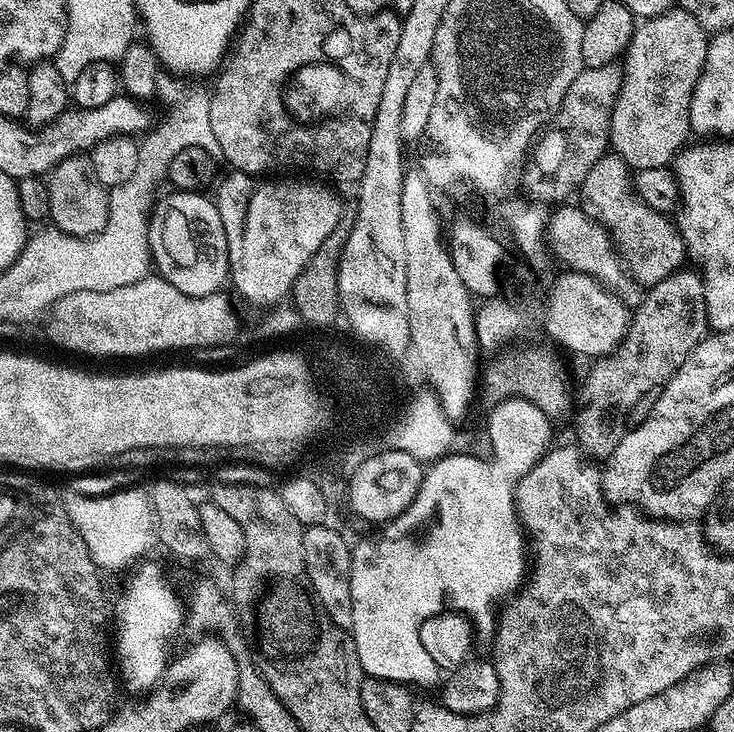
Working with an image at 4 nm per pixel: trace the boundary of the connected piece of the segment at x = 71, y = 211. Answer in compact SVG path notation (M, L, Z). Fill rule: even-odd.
M88 154L71 156L47 173L46 183L50 194L50 210L48 220L58 229L71 236L97 236L108 221L109 189L98 182L98 174L94 174L92 157Z

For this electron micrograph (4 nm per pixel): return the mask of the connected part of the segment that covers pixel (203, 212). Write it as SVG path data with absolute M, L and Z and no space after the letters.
M172 190L169 193L155 201L148 222L148 245L152 247L155 271L187 296L205 296L221 291L230 273L226 230L222 230L222 218L215 203L199 191Z

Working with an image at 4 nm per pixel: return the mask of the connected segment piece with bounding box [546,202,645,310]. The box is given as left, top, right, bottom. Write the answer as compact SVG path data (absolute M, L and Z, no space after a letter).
M566 202L557 208L560 209L549 215L546 229L546 244L550 252L552 248L553 254L564 262L565 269L594 278L603 288L613 292L629 310L634 310L642 302L645 289L624 267L624 261L616 251L608 231L597 220L591 220L583 208L575 203Z

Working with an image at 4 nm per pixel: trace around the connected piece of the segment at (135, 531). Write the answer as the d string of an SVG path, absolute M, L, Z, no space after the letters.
M136 486L126 487L123 490L111 492L107 496L72 494L69 500L65 499L63 501L64 509L68 512L68 517L74 526L74 530L78 530L82 542L86 542L86 546L90 550L90 558L94 558L96 567L101 570L124 568L128 563L131 565L139 558L147 557L144 555L152 547L154 549L157 547L156 523L154 522L154 514L152 513L152 503L148 500L147 491L141 490L139 492L137 488Z

